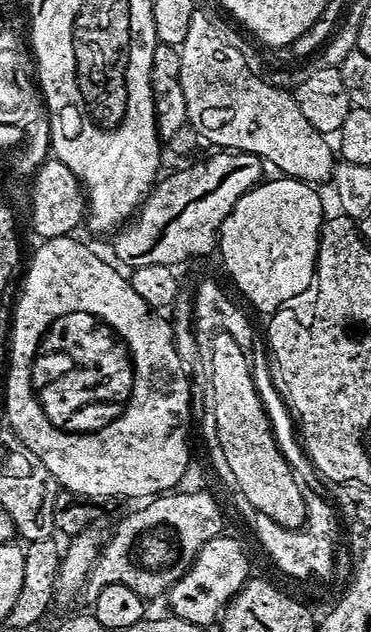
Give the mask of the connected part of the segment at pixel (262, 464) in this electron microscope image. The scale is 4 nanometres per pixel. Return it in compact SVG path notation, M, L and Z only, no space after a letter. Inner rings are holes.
M217 333L212 343L210 385L214 388L212 407L216 411L216 431L224 459L228 459L232 475L236 475L237 492L246 496L255 514L268 515L282 528L300 529L306 524L306 509L297 487L299 480L277 447L273 427L254 385L251 358L236 345L231 335Z

